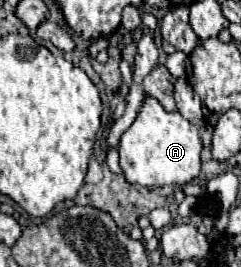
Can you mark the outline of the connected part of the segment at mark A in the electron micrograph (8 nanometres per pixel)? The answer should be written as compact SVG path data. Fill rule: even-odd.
M146 98L134 124L120 138L120 168L130 184L144 188L184 186L200 174L202 140L196 126L180 114L168 114L158 100Z

